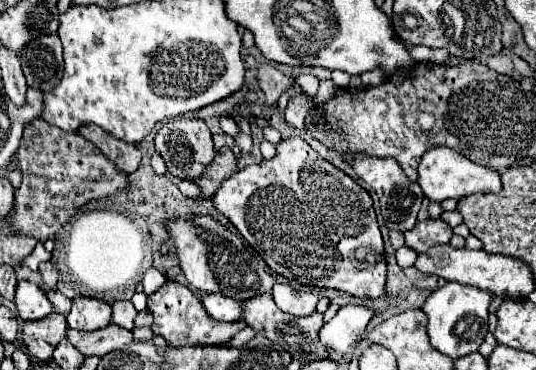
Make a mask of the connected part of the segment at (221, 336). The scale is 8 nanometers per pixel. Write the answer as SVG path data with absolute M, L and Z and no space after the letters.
M165 281L165 285L149 295L147 309L153 313L153 333L161 335L169 347L185 347L185 345L227 345L235 333L247 327L243 321L235 323L219 323L217 319L211 319L211 315L203 309L203 303L193 295L193 291L177 281Z

